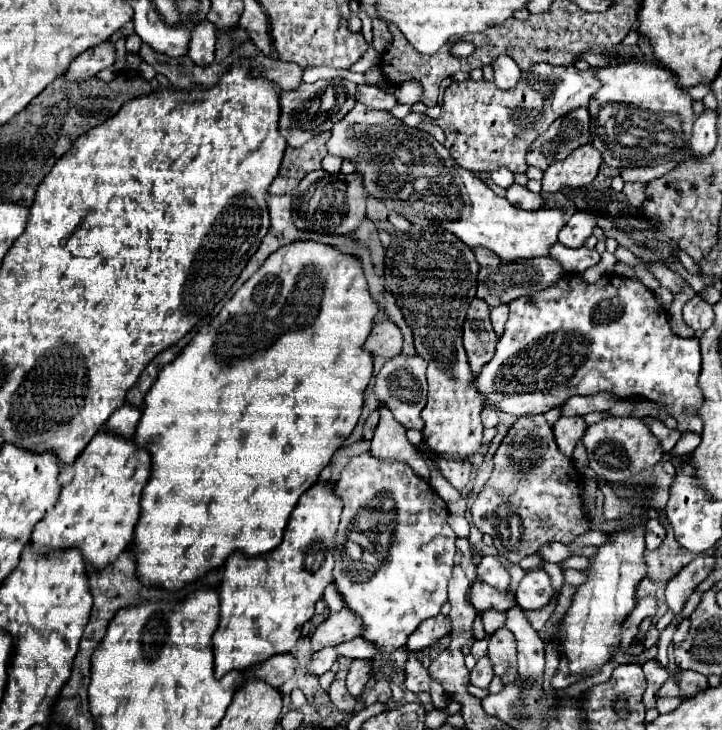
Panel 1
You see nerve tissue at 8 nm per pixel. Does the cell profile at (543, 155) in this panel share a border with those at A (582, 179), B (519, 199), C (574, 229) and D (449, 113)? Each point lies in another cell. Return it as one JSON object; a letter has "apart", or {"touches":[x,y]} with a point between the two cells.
{"A":{"touches":[567,155]},"B":"apart","C":"apart","D":{"touches":[547,129]}}

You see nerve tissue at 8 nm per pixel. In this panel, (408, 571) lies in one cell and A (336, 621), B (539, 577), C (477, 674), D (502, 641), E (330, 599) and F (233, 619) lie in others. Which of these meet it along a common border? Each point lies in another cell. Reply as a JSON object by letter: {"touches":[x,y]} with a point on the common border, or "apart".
{"A":{"touches":[357,616]},"B":"apart","C":"apart","D":"apart","E":{"touches":[339,593]},"F":{"touches":[336,530]}}

